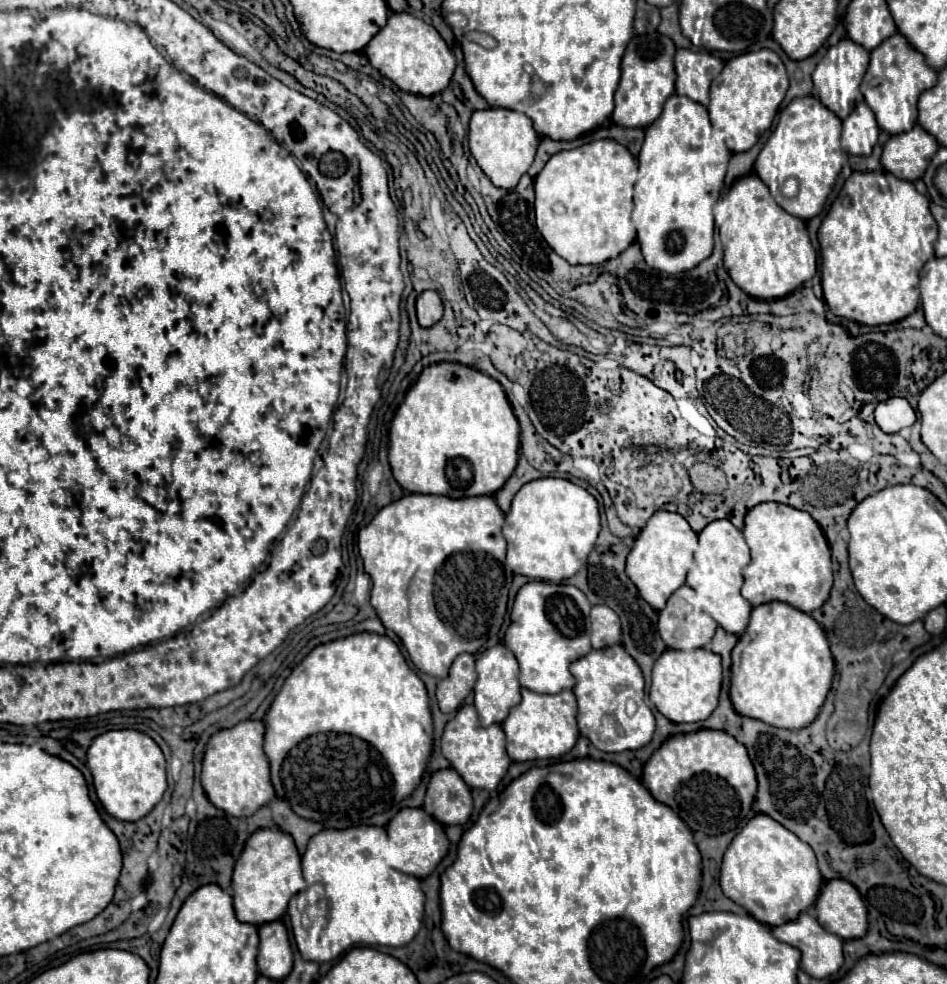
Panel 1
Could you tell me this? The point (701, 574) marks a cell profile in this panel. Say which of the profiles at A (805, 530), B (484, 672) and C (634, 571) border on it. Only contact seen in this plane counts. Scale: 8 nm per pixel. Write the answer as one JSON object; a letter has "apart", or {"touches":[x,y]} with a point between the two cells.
{"A":{"touches":[744,569]},"B":"apart","C":{"touches":[692,559]}}

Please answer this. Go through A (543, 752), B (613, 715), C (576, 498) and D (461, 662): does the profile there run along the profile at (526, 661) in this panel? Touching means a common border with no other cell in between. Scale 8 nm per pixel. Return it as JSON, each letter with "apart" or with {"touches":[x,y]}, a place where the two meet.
{"A":{"touches":[546,693]},"B":{"touches":[572,663]},"C":{"touches":[548,582]},"D":"apart"}

